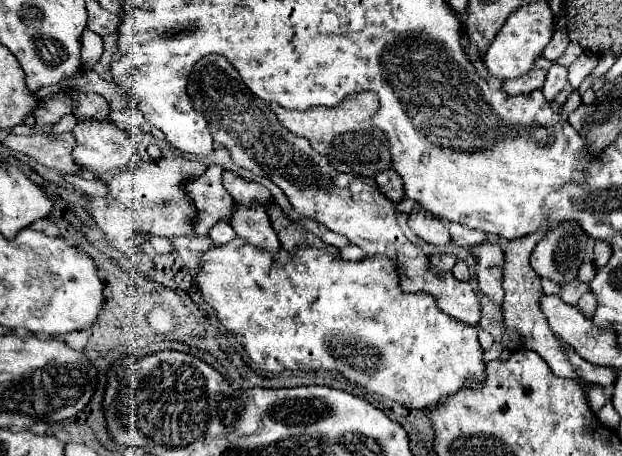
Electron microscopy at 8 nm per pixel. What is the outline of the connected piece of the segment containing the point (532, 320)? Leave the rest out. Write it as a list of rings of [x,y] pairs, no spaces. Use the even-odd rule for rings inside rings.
[[[534,233],[534,235],[526,235],[522,239],[514,239],[508,243],[508,247],[504,249],[506,255],[506,265],[504,265],[504,303],[502,303],[502,313],[504,313],[504,325],[510,331],[516,331],[522,339],[522,347],[536,351],[540,357],[546,359],[546,363],[550,365],[552,373],[556,377],[566,377],[566,379],[574,379],[578,381],[578,375],[570,363],[570,359],[564,353],[564,347],[560,343],[560,339],[550,331],[546,317],[540,311],[540,297],[542,287],[540,287],[540,277],[534,273],[534,269],[530,267],[530,255],[534,245],[542,239],[542,233]]]

